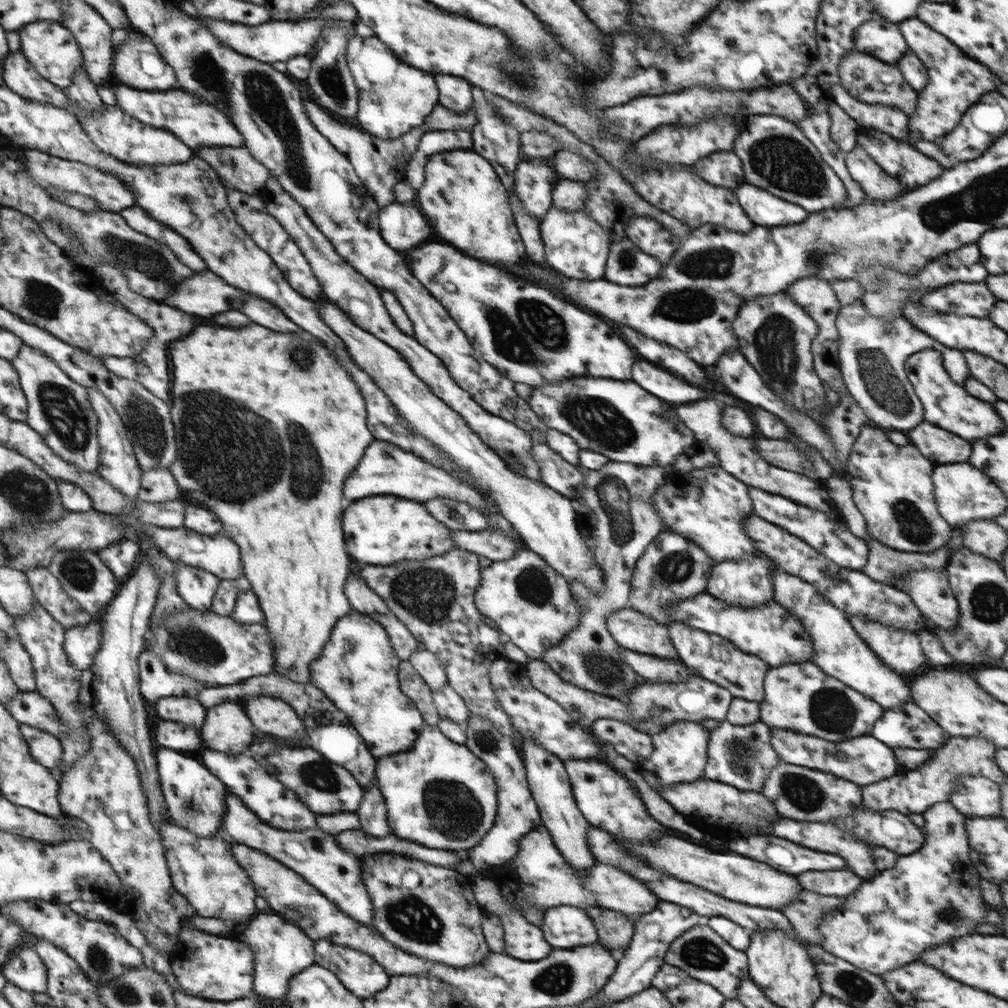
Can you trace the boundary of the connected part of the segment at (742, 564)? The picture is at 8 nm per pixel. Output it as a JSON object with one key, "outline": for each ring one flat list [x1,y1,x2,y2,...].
{"outline":[[754,556,748,560,716,563,706,591,726,604,742,608,756,608,773,600,773,572,776,572,776,569,772,568,772,562,762,560,762,556]]}

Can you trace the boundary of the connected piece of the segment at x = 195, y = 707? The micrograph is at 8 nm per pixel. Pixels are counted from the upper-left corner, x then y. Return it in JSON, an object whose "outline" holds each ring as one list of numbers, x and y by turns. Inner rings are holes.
{"outline":[[184,696,162,698,153,707,158,720,184,722,188,726,203,728,209,718,209,709,200,702]]}

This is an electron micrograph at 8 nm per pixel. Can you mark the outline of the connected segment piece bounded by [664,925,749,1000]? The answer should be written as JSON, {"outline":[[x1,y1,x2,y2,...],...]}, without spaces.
{"outline":[[697,925,681,935,667,950,665,964,676,967,681,973,713,986,728,1000,739,998,739,986,749,976,746,952,734,948,707,925]]}

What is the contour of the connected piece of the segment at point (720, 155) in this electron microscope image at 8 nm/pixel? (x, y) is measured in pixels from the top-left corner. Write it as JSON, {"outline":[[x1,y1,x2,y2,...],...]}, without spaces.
{"outline":[[718,151,694,164,693,170,710,184,733,189,745,182,742,162,734,151]]}

